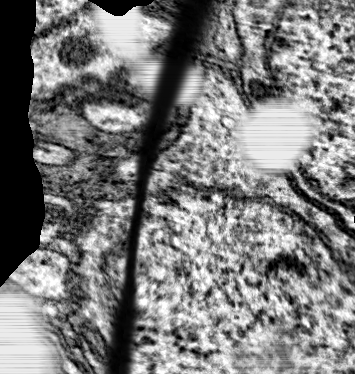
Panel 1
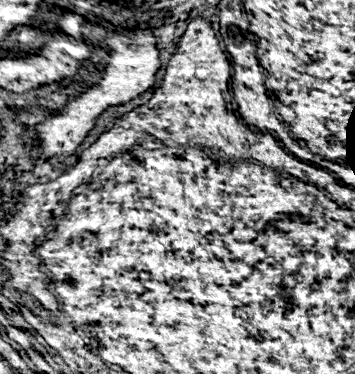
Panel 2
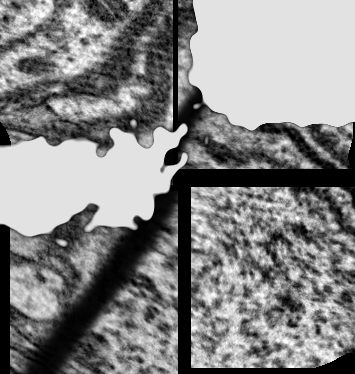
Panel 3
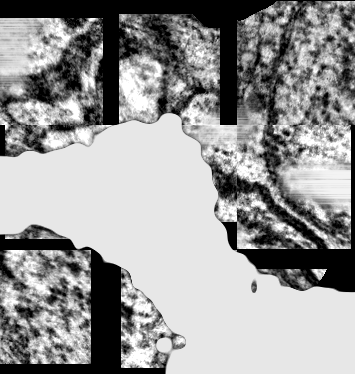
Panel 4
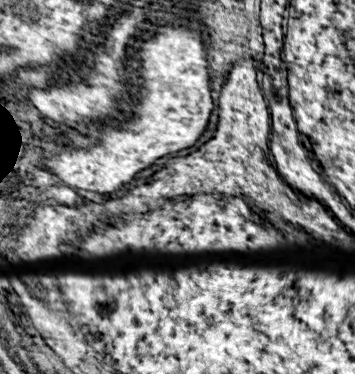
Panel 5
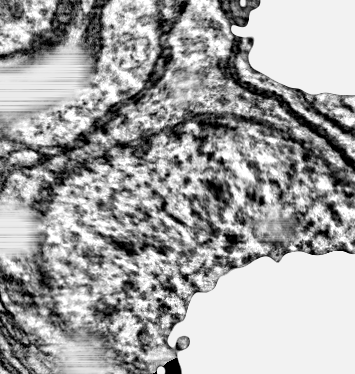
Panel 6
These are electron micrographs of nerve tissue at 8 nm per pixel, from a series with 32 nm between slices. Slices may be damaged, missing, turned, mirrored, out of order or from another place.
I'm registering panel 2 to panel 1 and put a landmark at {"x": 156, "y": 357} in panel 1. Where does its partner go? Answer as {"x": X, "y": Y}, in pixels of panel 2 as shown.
{"x": 155, "y": 305}

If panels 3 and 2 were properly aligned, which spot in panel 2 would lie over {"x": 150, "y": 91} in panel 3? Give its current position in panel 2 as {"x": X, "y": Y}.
{"x": 83, "y": 52}

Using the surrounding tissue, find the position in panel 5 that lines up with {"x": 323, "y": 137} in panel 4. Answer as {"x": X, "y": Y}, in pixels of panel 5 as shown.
{"x": 354, "y": 131}

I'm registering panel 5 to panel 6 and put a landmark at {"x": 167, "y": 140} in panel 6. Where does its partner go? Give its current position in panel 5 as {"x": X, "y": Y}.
{"x": 211, "y": 201}

